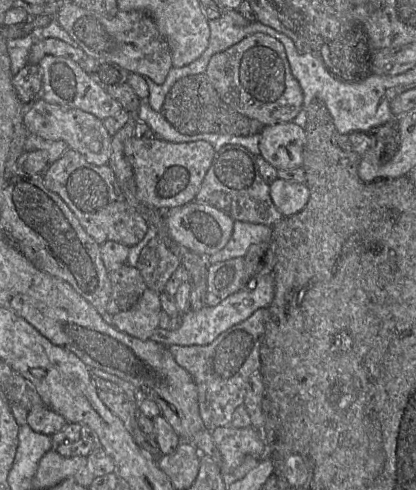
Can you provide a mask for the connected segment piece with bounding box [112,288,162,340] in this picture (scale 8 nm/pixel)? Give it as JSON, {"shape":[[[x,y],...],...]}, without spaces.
{"shape":[[[147,288],[132,308],[112,316],[112,326],[132,337],[148,340],[159,327],[161,311],[159,293]]]}

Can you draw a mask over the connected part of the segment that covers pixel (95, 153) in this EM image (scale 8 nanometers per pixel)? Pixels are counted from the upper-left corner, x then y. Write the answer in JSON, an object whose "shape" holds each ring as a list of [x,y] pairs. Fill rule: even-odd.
{"shape":[[[38,97],[27,105],[24,112],[24,124],[30,134],[36,134],[47,140],[66,142],[70,149],[81,153],[90,164],[100,166],[109,162],[112,136],[102,120],[91,113],[75,108],[62,108]]]}

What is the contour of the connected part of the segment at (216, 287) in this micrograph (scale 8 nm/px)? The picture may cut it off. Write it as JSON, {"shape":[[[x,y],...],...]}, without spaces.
{"shape":[[[244,257],[209,264],[206,306],[216,306],[229,295],[243,289],[244,278]]]}

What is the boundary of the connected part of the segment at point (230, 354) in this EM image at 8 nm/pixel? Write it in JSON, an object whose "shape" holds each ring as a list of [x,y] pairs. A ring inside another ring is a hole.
{"shape":[[[263,307],[246,320],[222,332],[210,344],[168,346],[175,361],[192,376],[196,384],[199,413],[207,430],[229,426],[235,409],[243,405],[249,379],[261,369],[260,349],[268,317],[269,309]]]}

